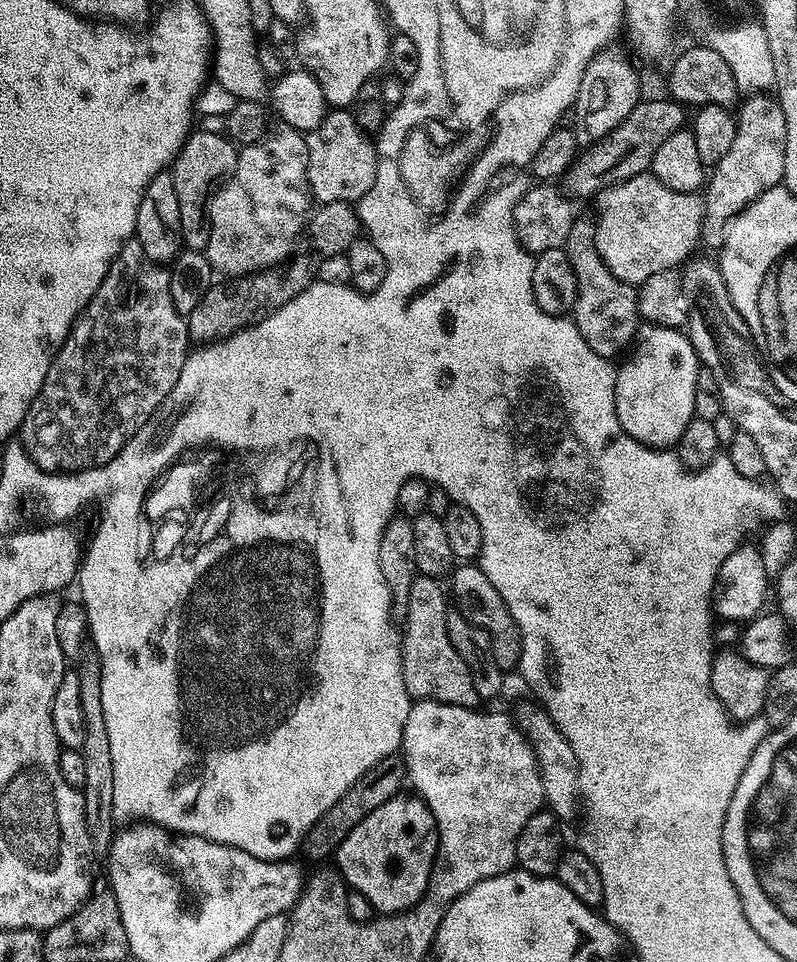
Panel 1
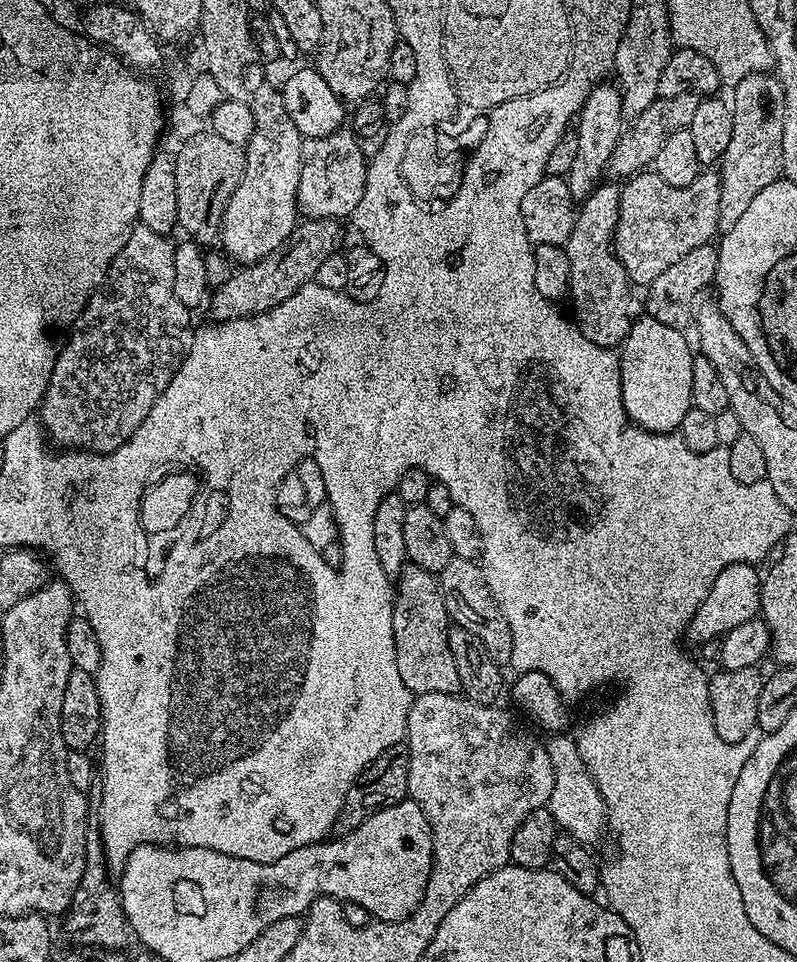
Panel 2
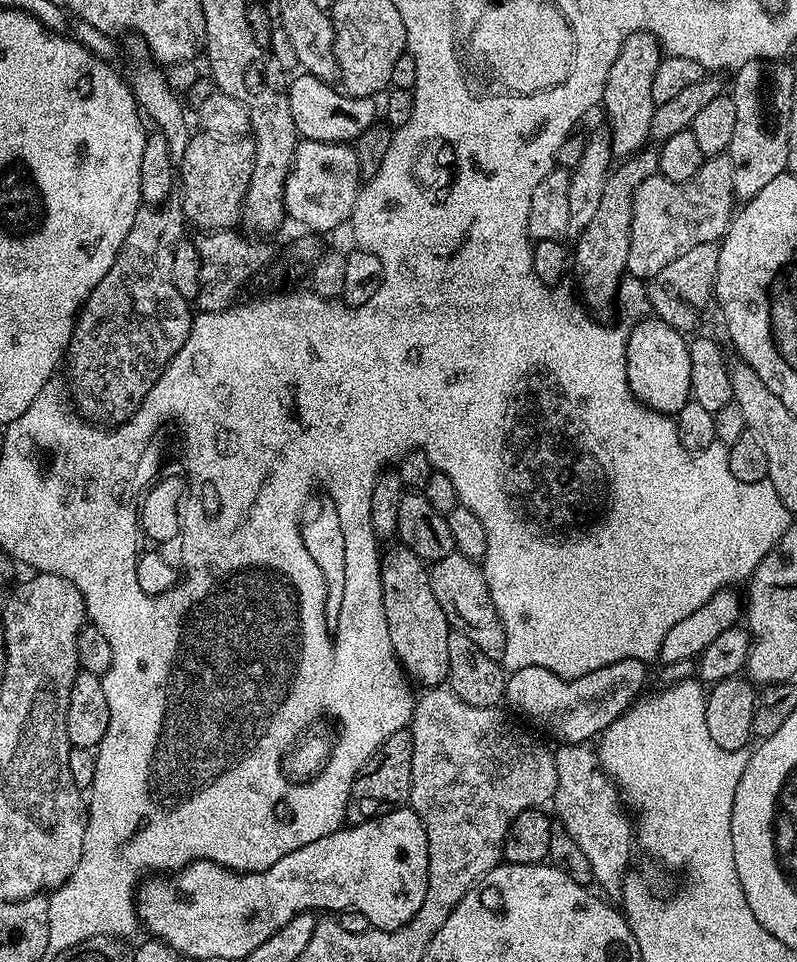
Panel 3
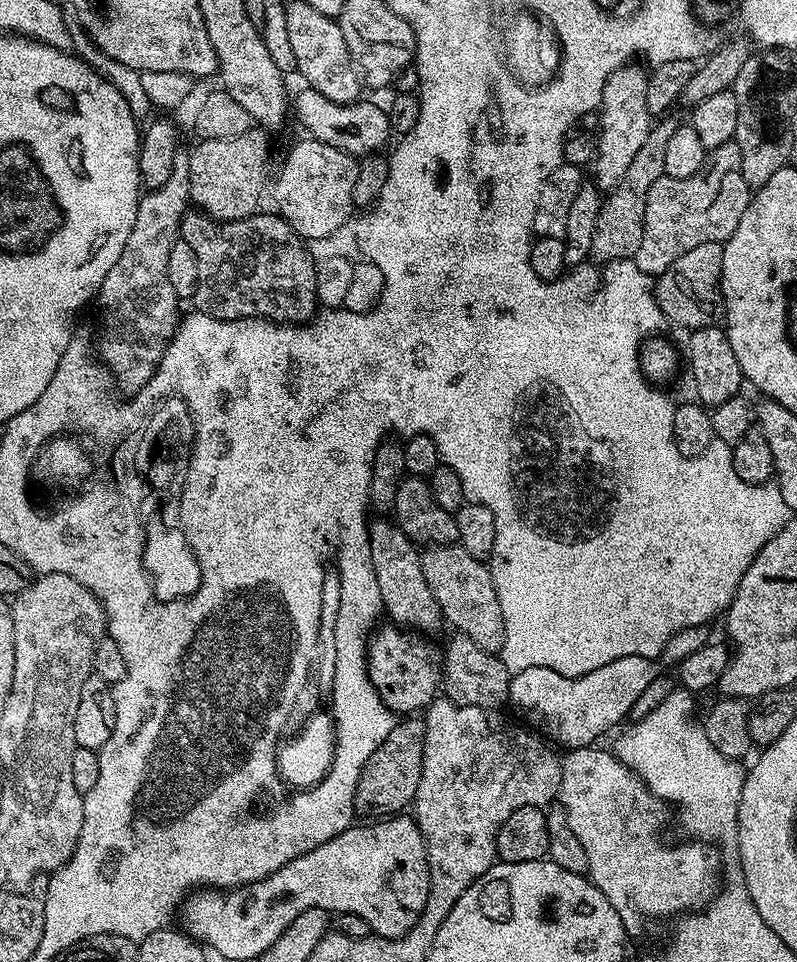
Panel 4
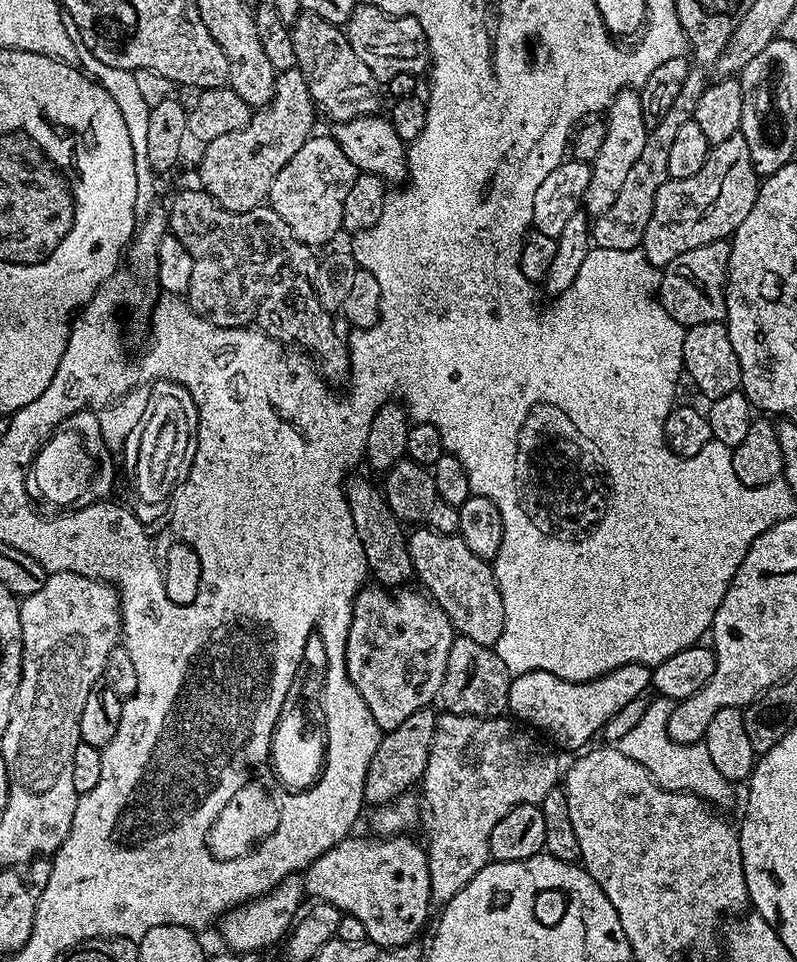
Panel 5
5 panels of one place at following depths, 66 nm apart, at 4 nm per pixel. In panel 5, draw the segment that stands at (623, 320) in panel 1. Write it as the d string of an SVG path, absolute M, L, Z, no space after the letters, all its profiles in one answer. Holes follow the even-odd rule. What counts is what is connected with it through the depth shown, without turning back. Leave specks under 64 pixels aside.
M689 71L686 82L682 82L682 90L678 90L678 98L670 102L670 106L660 115L648 129L646 146L642 154L634 161L634 166L627 173L623 181L622 190L618 192L618 198L605 213L595 217L591 221L590 231L597 248L609 248L610 250L639 249L644 242L646 222L650 222L650 214L654 210L654 194L658 194L658 186L662 186L668 179L668 155L670 146L680 127L687 120L691 120L694 114L694 106L698 106L698 98L702 98L706 87L706 80L696 73Z

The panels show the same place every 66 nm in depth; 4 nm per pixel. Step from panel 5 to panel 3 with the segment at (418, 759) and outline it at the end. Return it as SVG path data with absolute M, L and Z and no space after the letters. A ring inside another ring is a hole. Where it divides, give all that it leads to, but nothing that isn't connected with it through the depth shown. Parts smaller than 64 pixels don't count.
M408 730L390 734L390 738L386 738L384 745L368 759L368 763L352 783L346 813L349 825L372 820L375 816L381 816L383 812L393 812L395 808L403 808L409 803L413 745Z

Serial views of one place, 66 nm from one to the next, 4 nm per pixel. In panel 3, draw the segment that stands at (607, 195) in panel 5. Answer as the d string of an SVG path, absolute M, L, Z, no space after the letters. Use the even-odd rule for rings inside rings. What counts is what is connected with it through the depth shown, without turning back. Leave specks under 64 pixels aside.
M632 32L626 38L622 50L618 50L618 58L614 58L614 66L610 66L610 74L606 74L606 86L602 109L608 115L612 153L618 158L627 158L642 150L649 141L651 120L656 113L654 102L654 73L658 71L662 59L659 40L651 32Z

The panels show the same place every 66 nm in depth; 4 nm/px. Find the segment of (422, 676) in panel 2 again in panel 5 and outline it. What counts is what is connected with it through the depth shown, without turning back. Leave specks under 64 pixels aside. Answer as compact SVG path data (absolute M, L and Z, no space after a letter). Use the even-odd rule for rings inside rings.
M352 478L347 481L344 493L354 518L356 533L362 542L362 550L366 554L369 573L378 584L389 590L407 585L414 576L408 553L408 532L394 510L390 510L383 491L377 485L375 488L368 480Z

